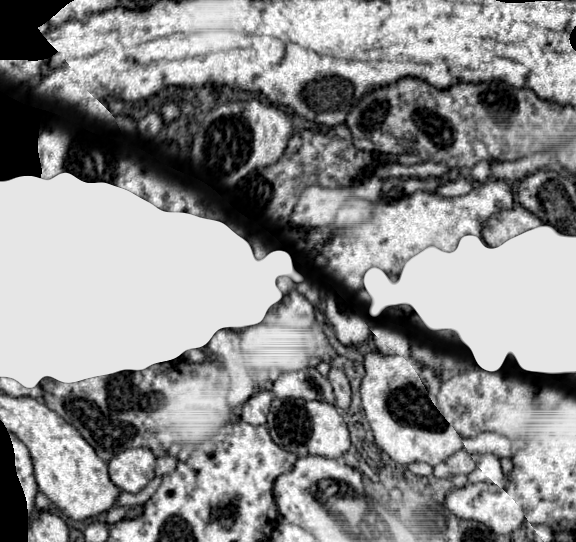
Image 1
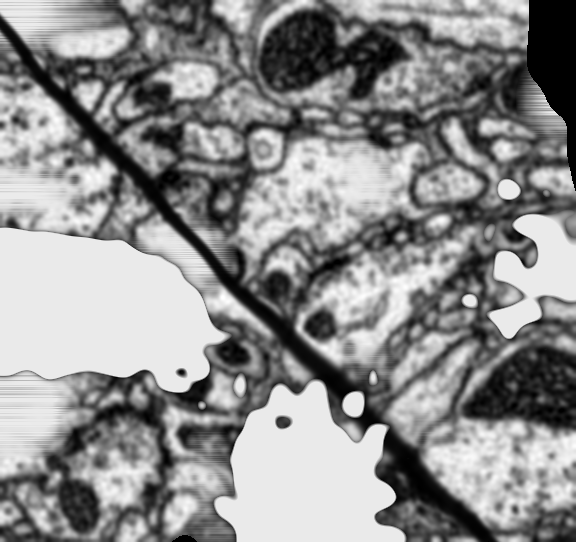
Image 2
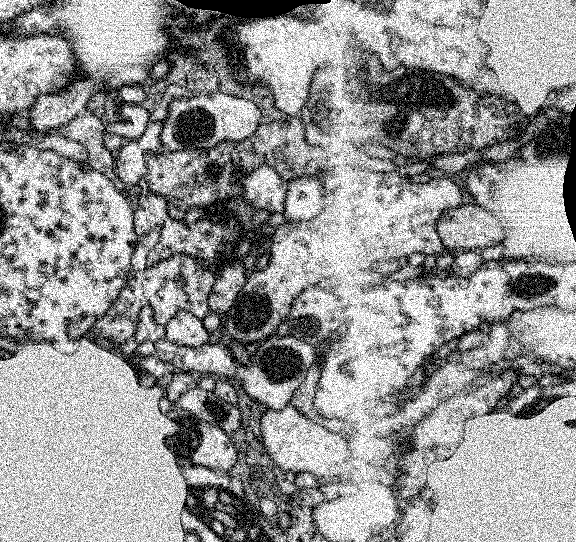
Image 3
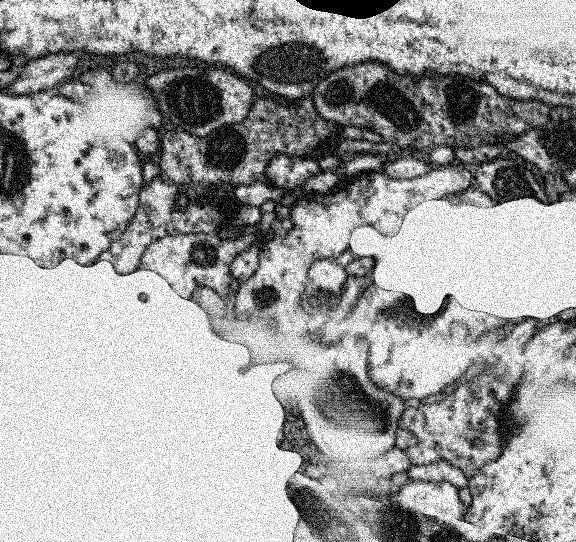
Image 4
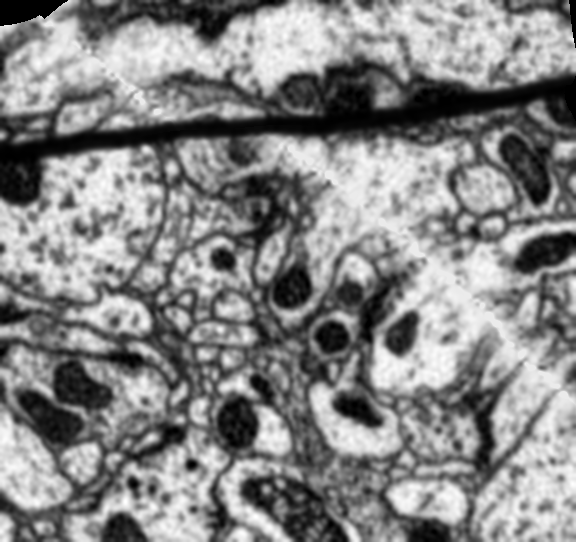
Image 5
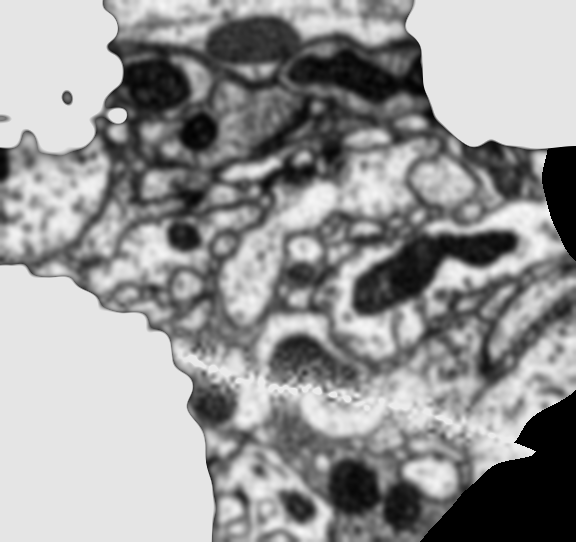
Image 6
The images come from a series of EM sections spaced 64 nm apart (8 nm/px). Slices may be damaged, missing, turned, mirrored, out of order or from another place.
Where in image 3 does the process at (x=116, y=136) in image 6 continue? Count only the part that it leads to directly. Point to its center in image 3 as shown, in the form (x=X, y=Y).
(x=149, y=143)

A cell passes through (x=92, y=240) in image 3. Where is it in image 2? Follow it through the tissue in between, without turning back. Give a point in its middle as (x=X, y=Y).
(x=15, y=168)

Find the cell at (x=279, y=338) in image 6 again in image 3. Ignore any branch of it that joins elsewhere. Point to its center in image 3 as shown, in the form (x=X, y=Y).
(x=295, y=444)

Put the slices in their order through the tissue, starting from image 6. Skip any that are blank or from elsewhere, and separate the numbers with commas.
6, 4, 1, 5, 3, 2

